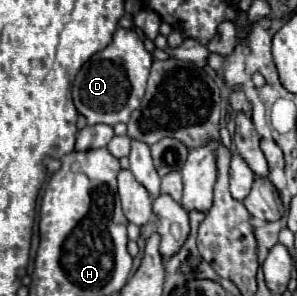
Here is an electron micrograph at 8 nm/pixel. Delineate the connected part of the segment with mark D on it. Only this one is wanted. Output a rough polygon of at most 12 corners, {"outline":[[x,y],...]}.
{"outline":[[133,29],[77,73],[73,101],[89,125],[127,123],[153,57]]}

